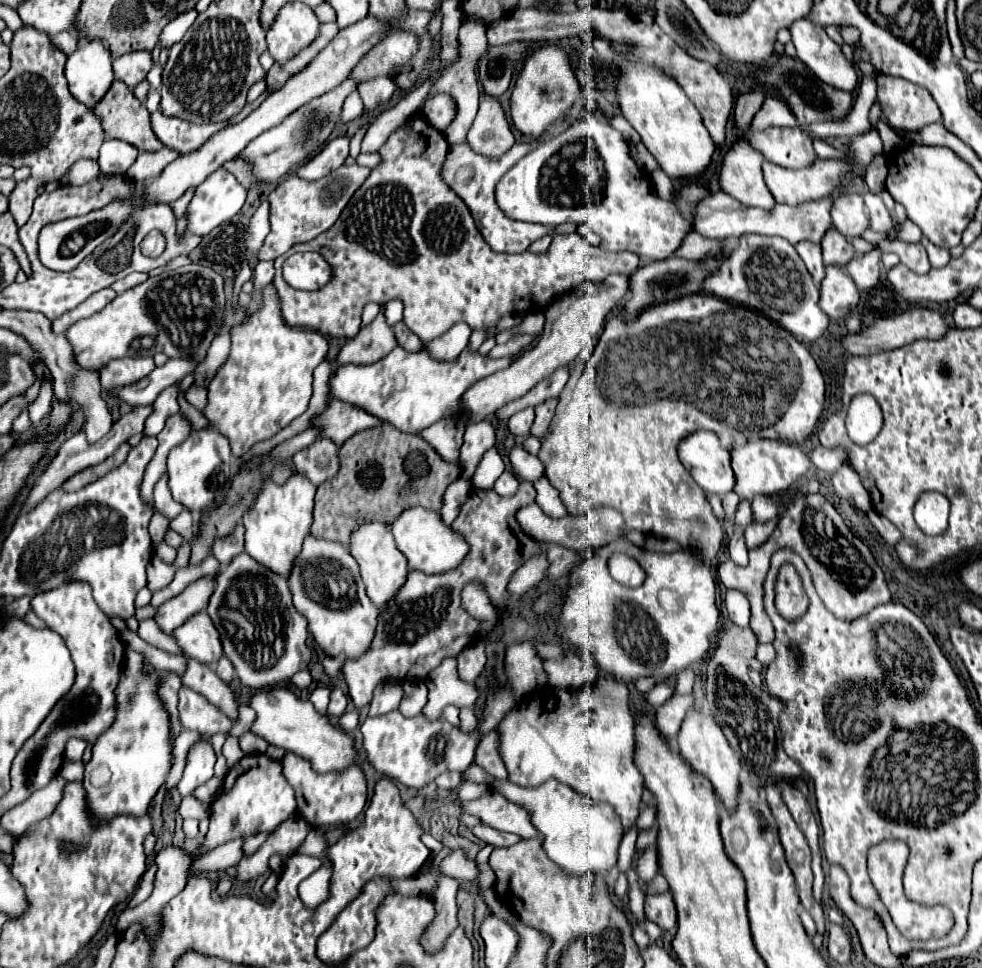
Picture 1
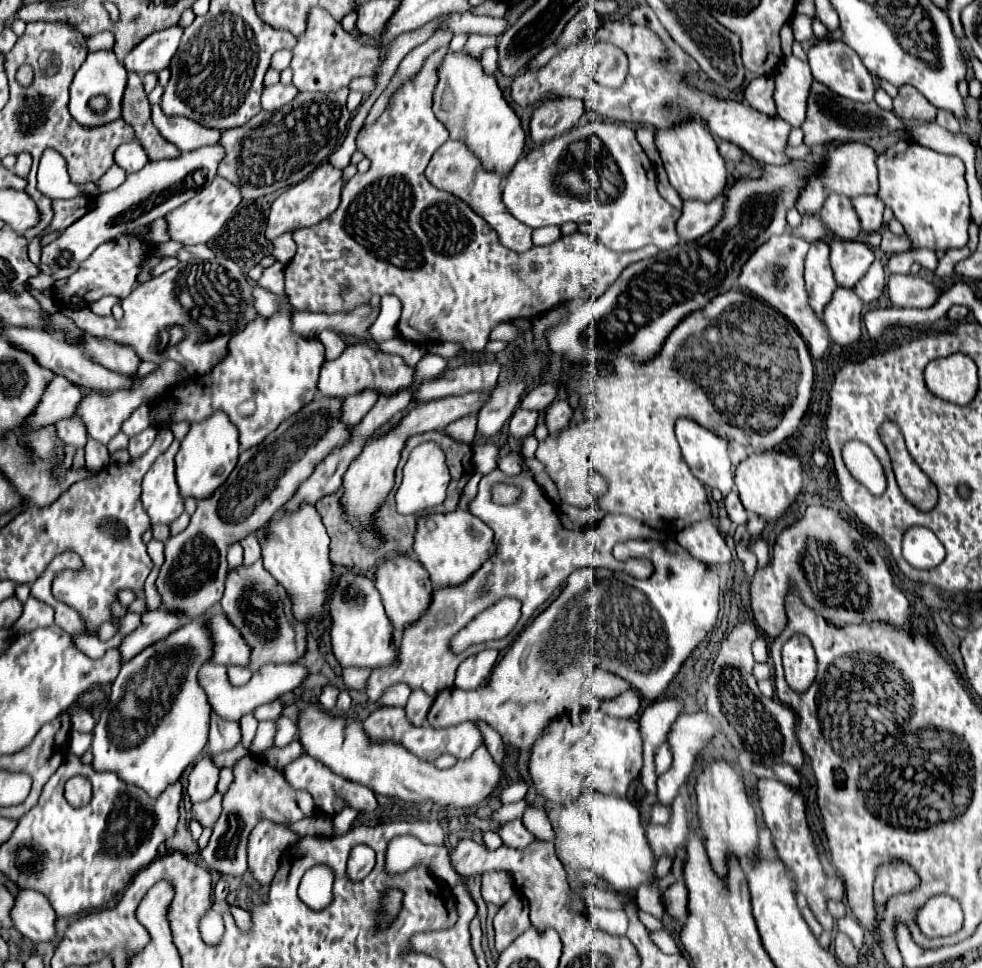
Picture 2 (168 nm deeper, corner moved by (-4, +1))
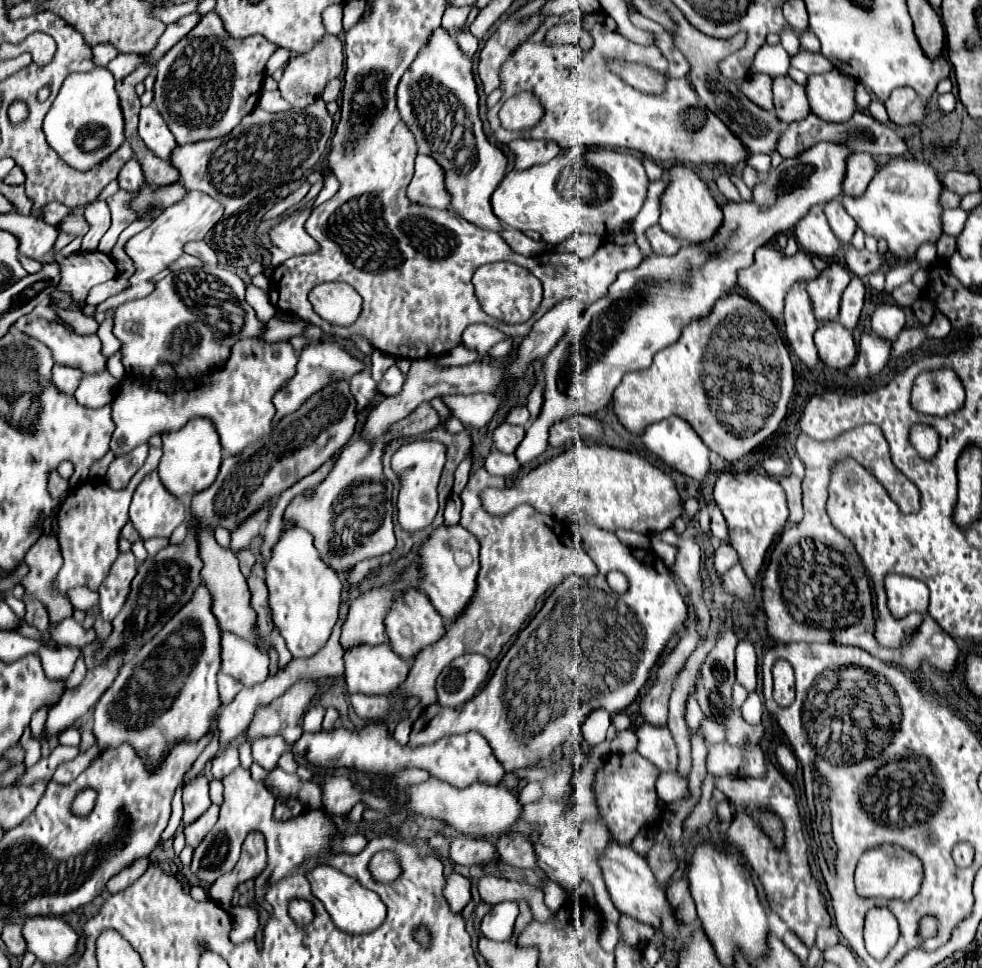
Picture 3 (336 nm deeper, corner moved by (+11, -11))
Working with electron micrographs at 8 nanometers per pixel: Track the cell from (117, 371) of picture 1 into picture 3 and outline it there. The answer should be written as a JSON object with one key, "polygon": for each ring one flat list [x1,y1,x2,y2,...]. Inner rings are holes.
{"polygon":[[36,306,28,316,22,316,14,326,20,332,44,342,54,352,54,360,60,364,80,368,84,374,100,372,106,368,106,358,100,354,100,338,94,334,90,334,90,336,78,334,70,324,66,324,64,320,58,318,58,314,52,306]]}

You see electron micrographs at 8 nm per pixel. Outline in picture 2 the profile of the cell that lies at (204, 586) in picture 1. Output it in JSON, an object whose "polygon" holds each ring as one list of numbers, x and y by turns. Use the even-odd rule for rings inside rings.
{"polygon":[[159,608,159,610,143,614,141,626,135,632,131,632,119,648,123,662,131,660,135,654,145,650,147,646,167,638,167,634,175,632,179,626,181,626,181,614,175,614,175,610]]}

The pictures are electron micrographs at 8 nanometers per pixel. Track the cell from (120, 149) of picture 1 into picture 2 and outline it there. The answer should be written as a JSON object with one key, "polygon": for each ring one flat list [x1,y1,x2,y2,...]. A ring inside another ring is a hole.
{"polygon":[[135,140,121,144,115,150,113,158,115,158,115,164,121,166,125,172,137,172,147,164,147,154,145,154,143,146]]}

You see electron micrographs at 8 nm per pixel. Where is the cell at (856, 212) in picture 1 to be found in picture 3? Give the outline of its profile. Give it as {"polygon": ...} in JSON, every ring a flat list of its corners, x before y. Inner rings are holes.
{"polygon":[[812,206,812,210,808,210,808,214,794,226,794,236,798,238,802,250,812,256,830,258,840,246,824,218,822,206]]}

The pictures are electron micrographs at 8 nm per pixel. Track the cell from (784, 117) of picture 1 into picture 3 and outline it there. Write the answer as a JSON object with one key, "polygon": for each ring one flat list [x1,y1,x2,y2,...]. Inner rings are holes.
{"polygon":[[790,76,774,78,774,108,786,124,806,118,810,112,806,88,796,84]]}

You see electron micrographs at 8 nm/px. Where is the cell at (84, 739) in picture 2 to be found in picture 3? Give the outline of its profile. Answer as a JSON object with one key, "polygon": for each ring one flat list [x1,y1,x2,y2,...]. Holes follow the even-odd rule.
{"polygon":[[68,728,68,730,64,730,62,734,60,734,60,744,68,744,68,746,78,746,80,744,80,732,78,732,78,728]]}

